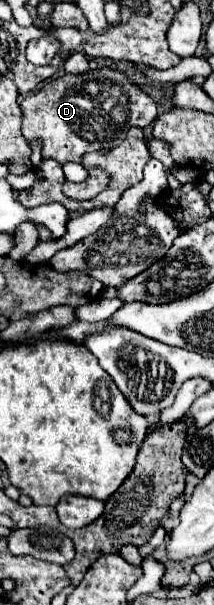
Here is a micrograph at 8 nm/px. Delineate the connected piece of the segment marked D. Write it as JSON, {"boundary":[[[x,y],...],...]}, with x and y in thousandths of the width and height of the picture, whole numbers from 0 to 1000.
{"boundary":[[[444,111],[388,124],[238,131],[117,160],[98,180],[117,230],[192,230],[201,260],[276,269],[379,269],[397,253],[537,243],[612,210],[687,213],[734,197],[724,164],[519,111]]]}

